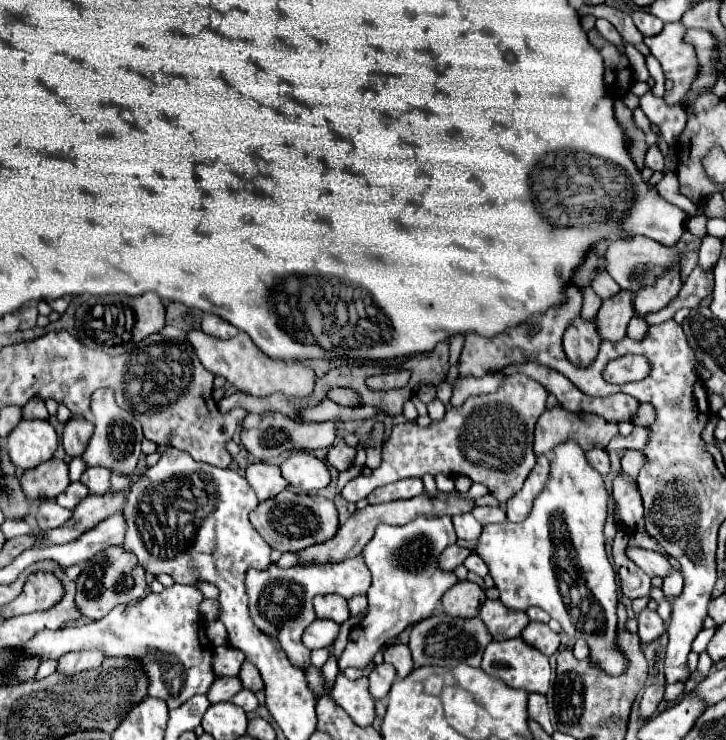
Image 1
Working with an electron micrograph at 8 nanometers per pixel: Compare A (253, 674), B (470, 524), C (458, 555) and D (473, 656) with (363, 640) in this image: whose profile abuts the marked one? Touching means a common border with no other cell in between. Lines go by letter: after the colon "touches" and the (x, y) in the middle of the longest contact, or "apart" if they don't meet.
A: apart
B: touches (453, 527)
C: touches (439, 563)
D: touches (423, 619)

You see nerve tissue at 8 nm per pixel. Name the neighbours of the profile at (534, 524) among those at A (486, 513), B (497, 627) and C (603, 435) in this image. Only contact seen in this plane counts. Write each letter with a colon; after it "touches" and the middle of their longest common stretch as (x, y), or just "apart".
A: touches (494, 523)
B: touches (511, 608)
C: touches (568, 440)

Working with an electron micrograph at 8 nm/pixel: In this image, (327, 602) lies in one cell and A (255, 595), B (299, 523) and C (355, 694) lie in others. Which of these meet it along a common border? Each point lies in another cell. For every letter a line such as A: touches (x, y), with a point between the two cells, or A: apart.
A: touches (324, 593)
B: apart
C: apart

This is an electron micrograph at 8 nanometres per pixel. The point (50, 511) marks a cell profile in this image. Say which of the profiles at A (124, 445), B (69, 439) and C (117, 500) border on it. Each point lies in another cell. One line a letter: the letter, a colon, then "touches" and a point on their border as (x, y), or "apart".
A: apart
B: apart
C: touches (59, 526)

